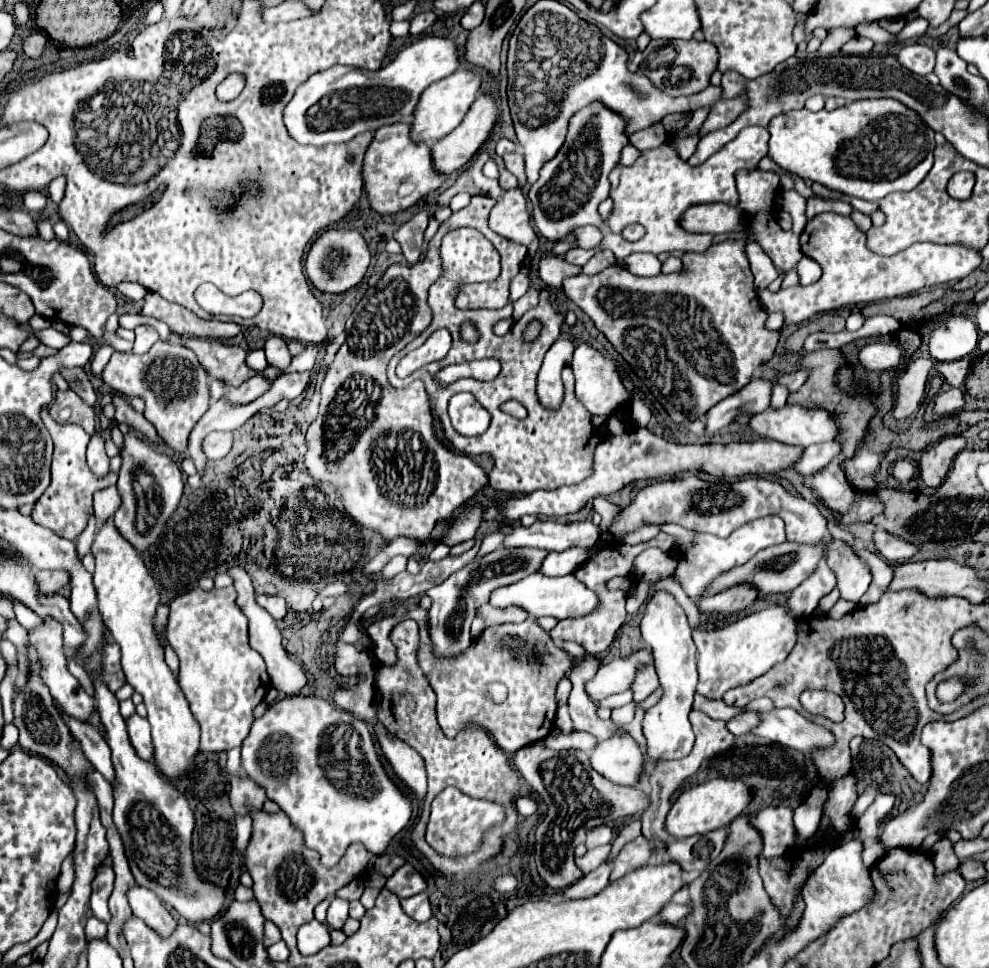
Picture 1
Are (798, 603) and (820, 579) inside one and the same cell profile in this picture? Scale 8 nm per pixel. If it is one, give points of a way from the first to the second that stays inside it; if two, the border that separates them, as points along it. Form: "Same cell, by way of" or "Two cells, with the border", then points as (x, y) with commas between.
Same cell, by way of (804, 588)

